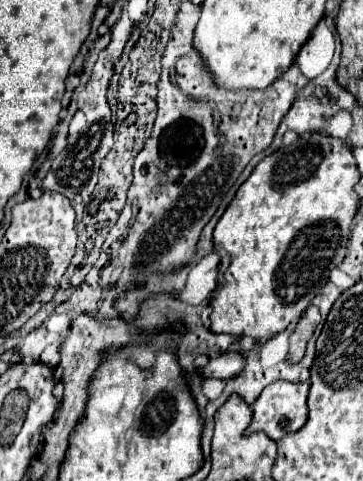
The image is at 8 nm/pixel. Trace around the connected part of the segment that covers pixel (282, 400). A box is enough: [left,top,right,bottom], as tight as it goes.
[245,381,309,441]

